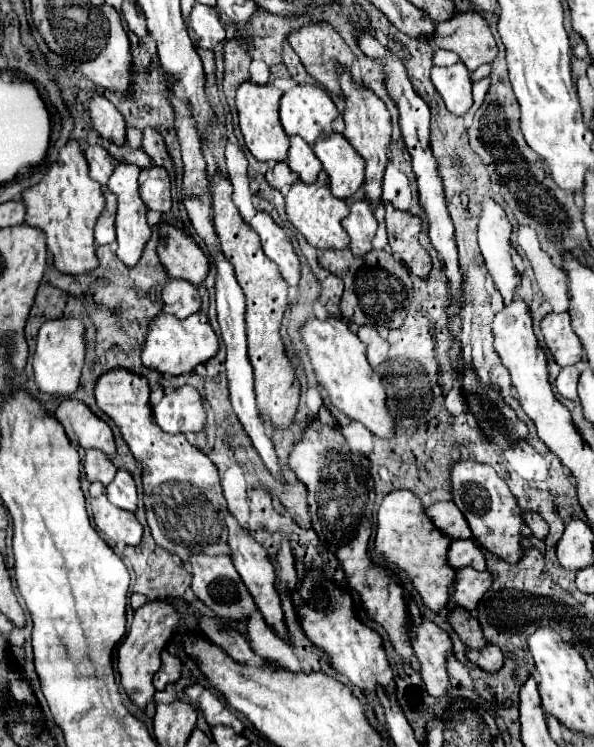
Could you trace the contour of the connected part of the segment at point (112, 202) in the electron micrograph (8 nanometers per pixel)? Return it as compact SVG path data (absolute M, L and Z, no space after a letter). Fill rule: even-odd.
M103 190L103 196L107 200L105 210L101 212L97 226L95 226L95 240L97 244L111 244L115 242L115 210L117 210L117 198L111 190Z

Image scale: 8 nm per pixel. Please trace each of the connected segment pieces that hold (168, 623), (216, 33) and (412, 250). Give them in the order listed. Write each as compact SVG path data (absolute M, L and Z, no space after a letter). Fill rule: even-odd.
M165 602L145 604L135 612L131 630L127 632L127 636L119 644L117 668L119 668L119 674L121 674L121 686L125 688L127 696L131 698L131 702L137 708L145 708L153 700L155 686L153 686L151 680L153 680L153 674L161 666L161 650L165 648L169 638L175 634L177 622L179 622L179 616L177 616L173 606L169 606Z
M195 4L193 12L191 12L191 24L189 24L193 36L195 36L195 44L199 48L213 48L215 44L225 42L225 26L217 14L217 10L213 6L203 6L203 4Z
M385 202L387 208L387 232L389 232L389 246L393 252L401 256L401 260L409 266L409 270L425 278L431 272L431 256L427 250L419 244L421 234L421 218L411 212L401 212L393 208L389 202Z

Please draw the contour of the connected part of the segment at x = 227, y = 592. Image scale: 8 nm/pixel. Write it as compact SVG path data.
M197 558L191 568L193 574L193 592L197 594L199 600L203 600L219 618L223 620L243 620L247 618L253 610L257 610L251 592L247 586L243 586L243 580L239 578L231 558Z

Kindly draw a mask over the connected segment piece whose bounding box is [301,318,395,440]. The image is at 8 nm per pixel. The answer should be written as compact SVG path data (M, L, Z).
M311 318L303 326L301 334L309 350L309 358L317 374L317 380L327 390L333 406L337 406L351 420L357 420L363 426L367 426L375 436L385 440L393 438L395 416L387 408L385 386L377 376L377 372L367 362L365 344L357 338L357 334L351 332L349 326L345 322L339 322L337 318L329 318L329 320Z

